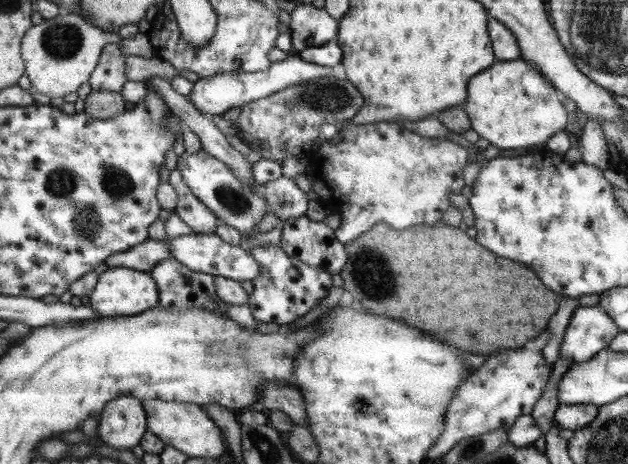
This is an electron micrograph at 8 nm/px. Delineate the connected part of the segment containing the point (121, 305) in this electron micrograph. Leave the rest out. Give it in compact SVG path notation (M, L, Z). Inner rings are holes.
M126 267L108 268L99 275L98 284L90 297L90 308L107 318L135 316L159 306L160 289L149 272L136 271Z

